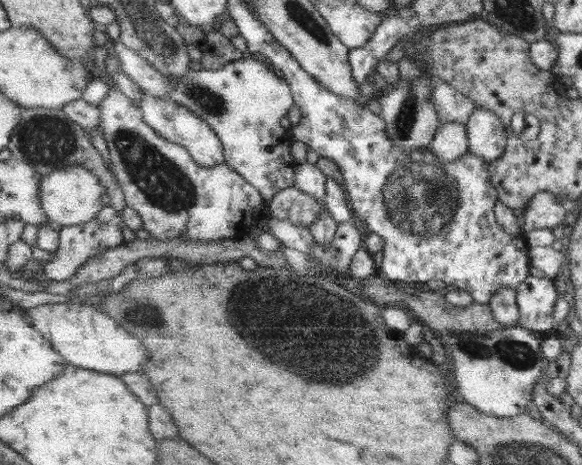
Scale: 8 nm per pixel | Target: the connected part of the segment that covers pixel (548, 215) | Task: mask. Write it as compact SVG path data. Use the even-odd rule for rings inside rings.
M546 191L537 192L524 209L525 224L521 233L533 229L553 229L557 225L563 226L565 213L561 201L553 194Z

